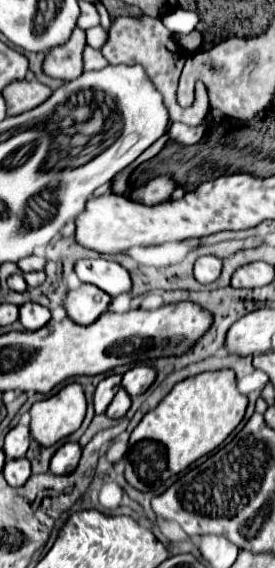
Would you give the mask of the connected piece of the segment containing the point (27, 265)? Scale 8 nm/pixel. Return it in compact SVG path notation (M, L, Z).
M32 255L32 257L26 257L22 261L18 261L18 267L28 273L28 271L44 271L46 269L46 257L40 257L40 255Z

